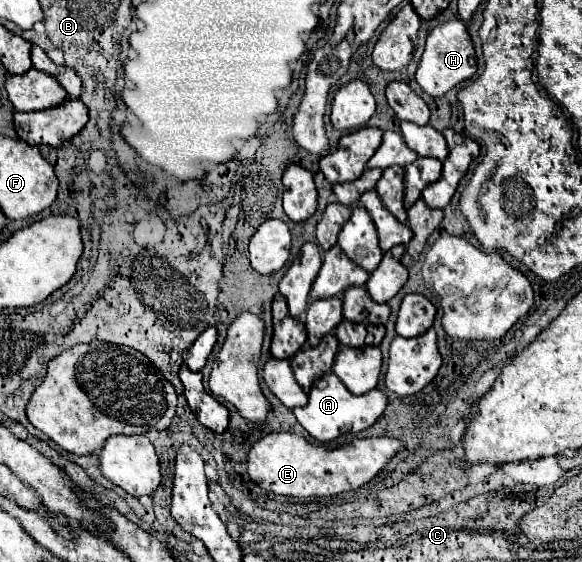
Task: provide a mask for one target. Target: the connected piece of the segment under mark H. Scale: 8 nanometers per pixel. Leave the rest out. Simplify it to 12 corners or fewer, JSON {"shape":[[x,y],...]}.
{"shape":[[464,21],[434,27],[418,85],[442,97],[476,73]]}

